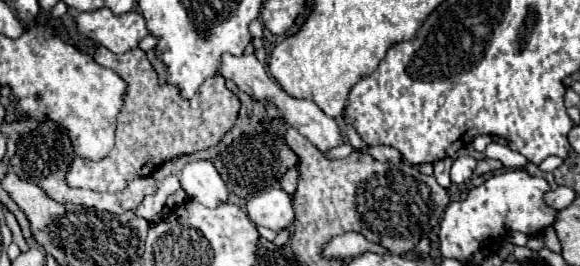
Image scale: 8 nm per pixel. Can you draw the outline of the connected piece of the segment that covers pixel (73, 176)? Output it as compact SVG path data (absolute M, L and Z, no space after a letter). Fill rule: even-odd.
M98 48L94 54L94 62L116 72L126 82L126 94L118 112L114 148L100 162L88 162L88 166L76 166L74 160L66 174L70 186L96 192L122 190L130 180L138 176L150 176L158 166L176 156L216 146L220 138L236 124L240 102L224 86L224 78L220 74L202 84L202 88L198 90L198 102L198 98L182 100L172 84L160 86L158 76L146 58L146 52L142 52L140 48L134 48L120 56L106 48ZM118 136L122 136L128 144L118 144Z

